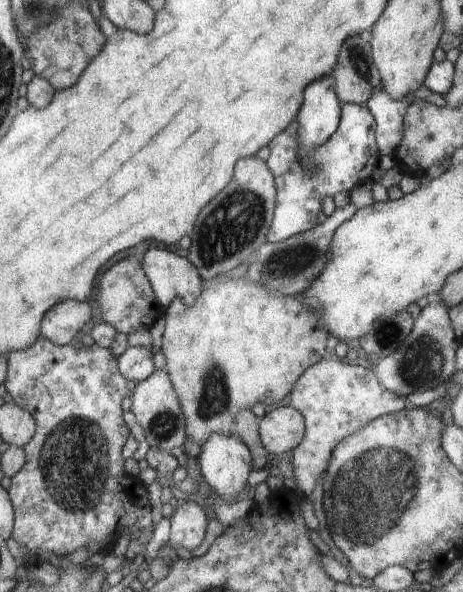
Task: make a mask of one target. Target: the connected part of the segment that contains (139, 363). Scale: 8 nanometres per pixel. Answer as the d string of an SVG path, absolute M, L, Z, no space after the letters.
M128 346L118 358L119 371L127 381L137 384L149 379L155 371L153 364L154 348Z

